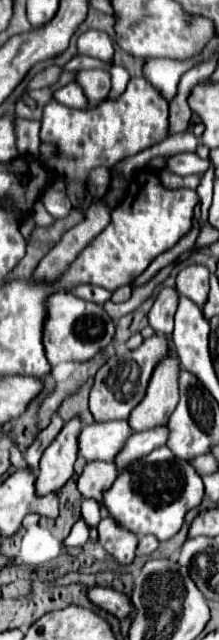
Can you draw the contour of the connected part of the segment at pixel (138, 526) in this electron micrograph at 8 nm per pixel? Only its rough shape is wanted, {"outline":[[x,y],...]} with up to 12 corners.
{"outline":[[159,447],[103,493],[137,537],[171,539],[203,501],[189,461]]}

